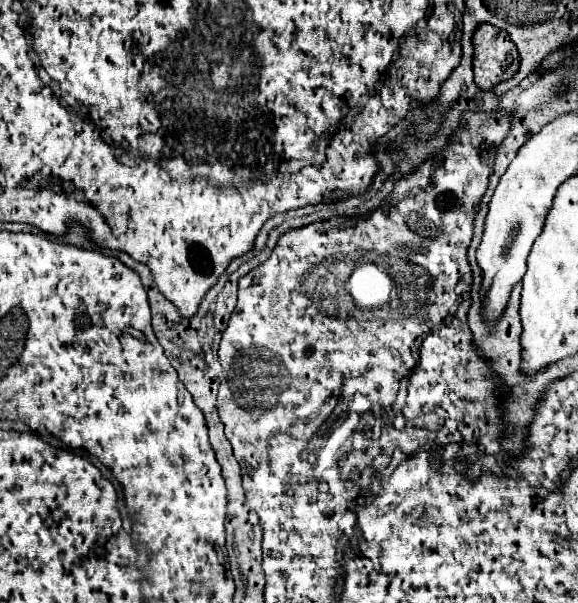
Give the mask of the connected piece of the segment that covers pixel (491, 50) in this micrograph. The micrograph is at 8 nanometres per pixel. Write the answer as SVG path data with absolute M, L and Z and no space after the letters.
M483 23L473 35L473 49L475 83L483 91L491 91L497 83L513 77L519 69L519 53L507 31Z

